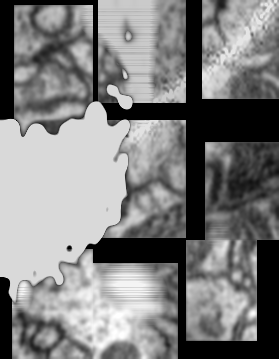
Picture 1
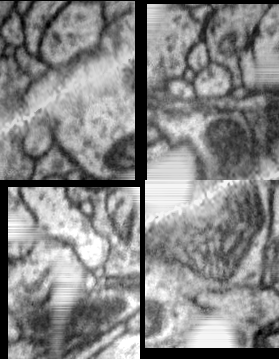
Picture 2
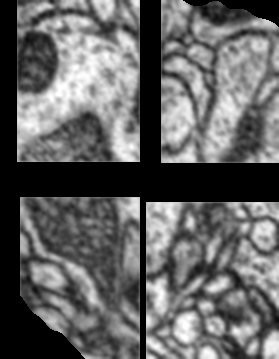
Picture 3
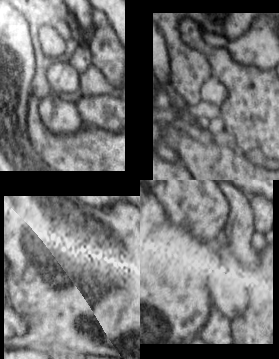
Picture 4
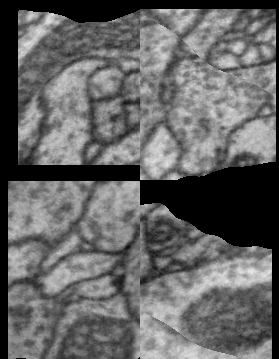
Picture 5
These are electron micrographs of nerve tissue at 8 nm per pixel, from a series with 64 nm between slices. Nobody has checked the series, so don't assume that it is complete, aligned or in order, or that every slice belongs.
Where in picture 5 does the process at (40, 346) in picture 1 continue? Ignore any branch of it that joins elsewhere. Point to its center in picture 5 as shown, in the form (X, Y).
(17, 263)

